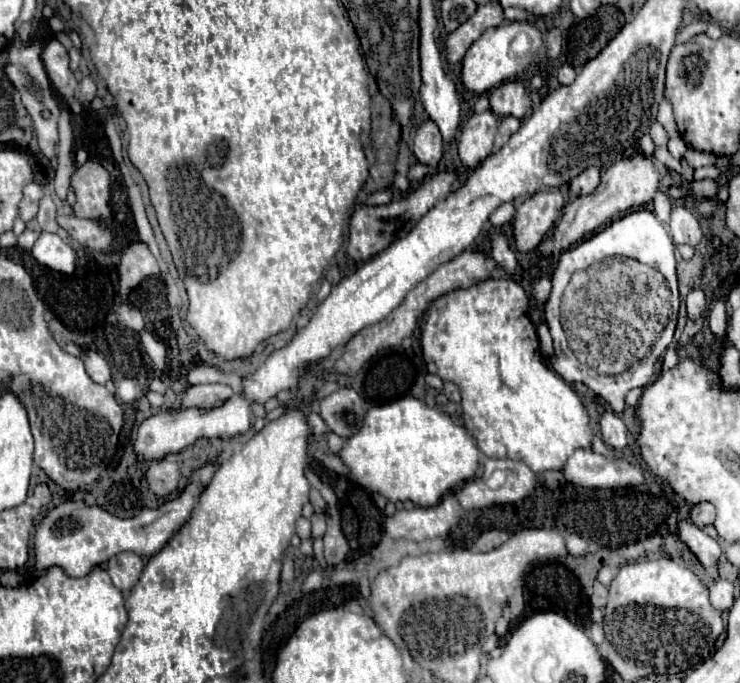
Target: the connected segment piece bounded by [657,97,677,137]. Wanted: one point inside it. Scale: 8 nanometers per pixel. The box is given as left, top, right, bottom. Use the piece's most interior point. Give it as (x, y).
(665, 117)

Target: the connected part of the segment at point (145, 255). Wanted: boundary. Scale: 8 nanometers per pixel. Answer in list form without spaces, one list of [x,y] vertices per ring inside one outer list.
[[[137,241],[127,245],[127,249],[121,255],[121,265],[119,265],[119,285],[121,293],[129,295],[145,277],[159,275],[159,263],[155,255],[149,251],[147,243]]]

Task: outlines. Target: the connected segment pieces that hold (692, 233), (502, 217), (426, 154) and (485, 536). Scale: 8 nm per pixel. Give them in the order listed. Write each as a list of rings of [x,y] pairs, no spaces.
[[[683,205],[673,207],[669,227],[671,227],[673,241],[675,241],[677,245],[679,245],[679,243],[697,245],[697,243],[701,241],[701,237],[703,237],[701,223],[699,223],[697,215],[695,215],[693,211],[689,211],[687,207],[683,207]]]
[[[503,203],[493,215],[491,215],[491,219],[489,219],[489,223],[493,225],[493,227],[501,227],[503,223],[507,223],[507,221],[511,221],[513,219],[513,215],[515,215],[515,205],[513,203]]]
[[[425,121],[417,129],[414,138],[413,153],[419,163],[437,167],[437,163],[443,157],[443,141],[437,125],[433,121]]]
[[[489,529],[489,531],[483,531],[477,539],[477,549],[479,551],[491,551],[499,545],[503,545],[507,541],[507,533],[501,531],[501,529]]]

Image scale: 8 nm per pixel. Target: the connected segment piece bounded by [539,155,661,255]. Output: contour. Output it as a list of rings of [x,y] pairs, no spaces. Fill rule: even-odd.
[[[635,155],[631,159],[615,161],[601,175],[601,183],[597,185],[597,189],[593,193],[573,199],[563,209],[563,217],[559,219],[553,237],[539,245],[539,253],[549,255],[549,253],[555,253],[555,251],[569,249],[573,243],[581,241],[585,235],[591,235],[595,229],[599,229],[603,223],[611,221],[615,215],[619,217],[625,211],[629,211],[631,207],[641,207],[641,205],[649,203],[653,199],[653,195],[657,193],[659,185],[661,185],[661,173],[659,173],[653,157]]]

